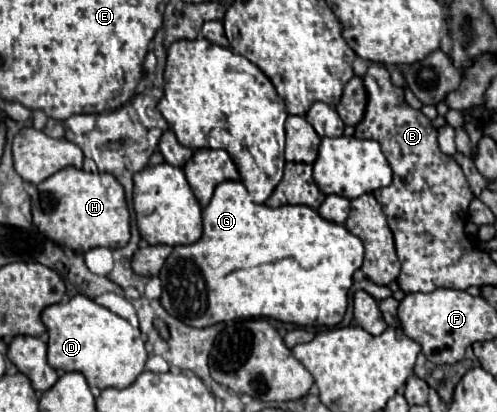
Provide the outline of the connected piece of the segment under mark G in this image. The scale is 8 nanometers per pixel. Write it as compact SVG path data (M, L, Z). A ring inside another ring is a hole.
M223 181L217 189L215 195L211 199L211 203L203 209L203 235L197 243L191 245L179 245L173 249L171 257L167 259L167 265L161 269L159 279L163 283L163 295L161 295L161 305L165 307L167 313L171 313L173 317L179 317L185 325L191 327L209 327L215 323L223 323L223 321L233 321L233 319L257 319L257 317L267 317L267 319L277 319L283 323L295 323L301 327L317 327L317 325L325 325L325 327L335 327L341 323L345 311L347 311L347 303L349 303L349 289L353 285L353 273L361 267L363 263L363 243L359 237L355 237L351 231L347 231L345 225L339 223L331 223L325 221L315 209L307 207L307 205L283 205L277 209L271 209L267 205L257 205L251 201L245 185L241 181Z

